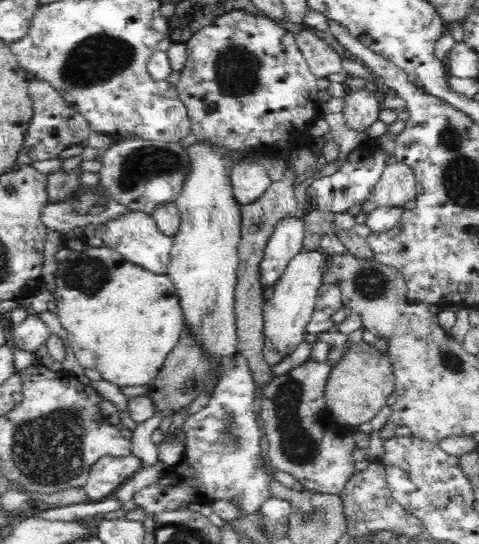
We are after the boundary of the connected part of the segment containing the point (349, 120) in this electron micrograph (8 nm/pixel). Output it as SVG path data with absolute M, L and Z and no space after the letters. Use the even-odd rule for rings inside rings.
M347 77L343 79L343 84L350 88L350 91L343 96L343 111L342 114L345 116L345 123L347 127L357 132L367 133L367 129L371 128L372 124L379 120L379 102L375 98L375 92L369 91L365 81L361 77Z

